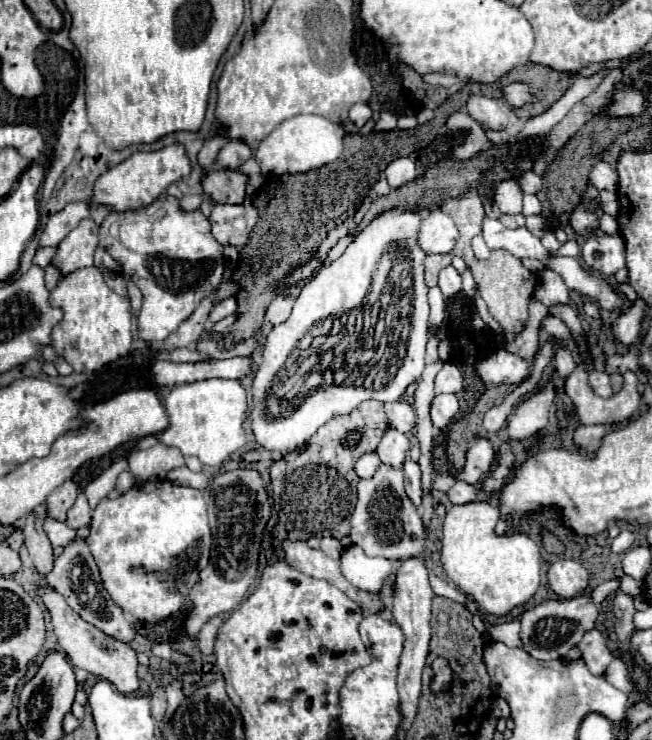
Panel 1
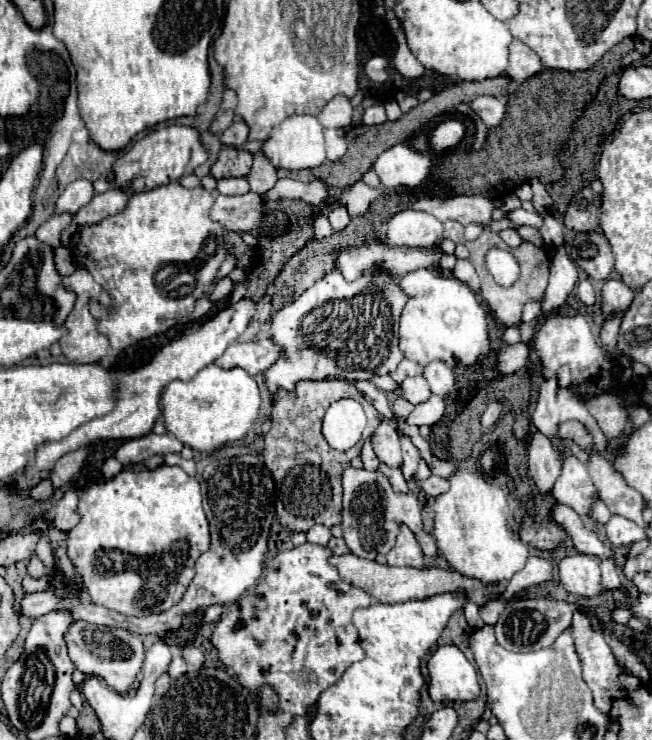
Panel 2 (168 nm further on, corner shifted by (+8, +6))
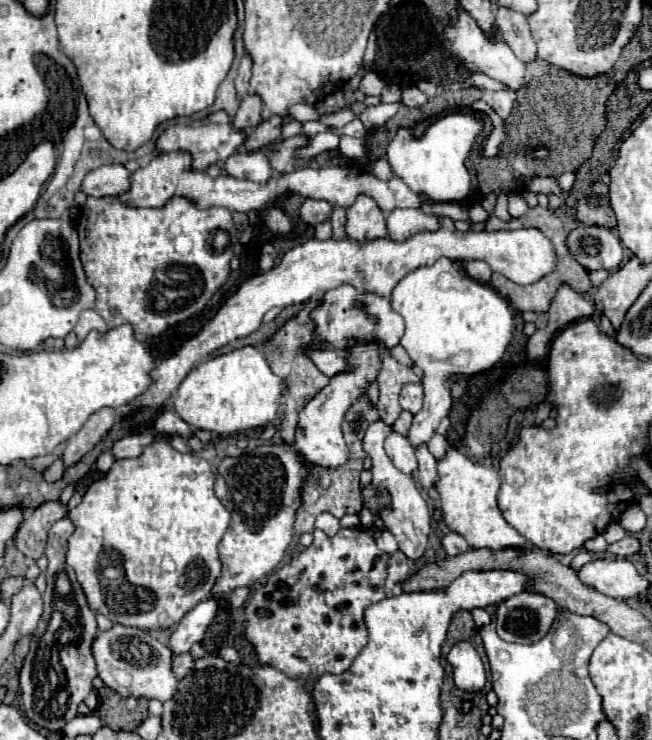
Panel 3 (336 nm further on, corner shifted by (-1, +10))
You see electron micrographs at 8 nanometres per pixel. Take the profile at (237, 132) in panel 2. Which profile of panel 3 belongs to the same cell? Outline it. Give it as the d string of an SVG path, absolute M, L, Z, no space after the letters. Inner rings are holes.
M248 94L246 98L240 100L240 108L232 120L232 124L240 130L246 130L246 128L254 128L254 124L260 124L262 122L262 100L258 94Z

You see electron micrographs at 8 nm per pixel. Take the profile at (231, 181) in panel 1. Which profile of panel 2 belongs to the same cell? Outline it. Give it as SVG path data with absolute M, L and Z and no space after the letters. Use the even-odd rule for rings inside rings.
M223 148L219 152L217 162L211 166L209 176L213 176L215 180L221 178L245 178L251 170L251 162L253 156L241 148Z

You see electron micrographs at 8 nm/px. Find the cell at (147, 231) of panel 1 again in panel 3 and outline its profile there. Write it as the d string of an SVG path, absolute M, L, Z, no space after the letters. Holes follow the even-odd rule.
M88 196L76 230L80 236L80 256L86 276L96 288L94 310L106 320L108 328L126 322L134 324L138 340L142 342L160 336L170 326L198 314L230 276L236 226L228 208L212 206L198 210L186 198L174 198L164 208L134 208L120 202L118 196Z

